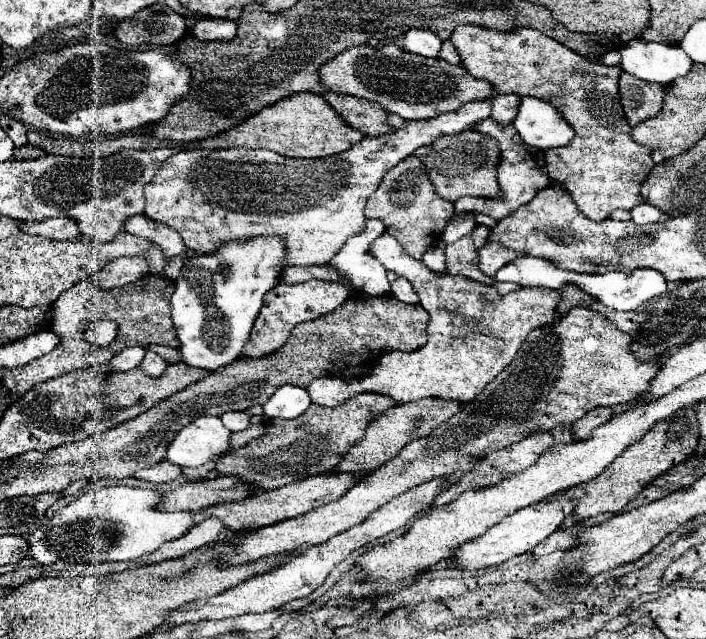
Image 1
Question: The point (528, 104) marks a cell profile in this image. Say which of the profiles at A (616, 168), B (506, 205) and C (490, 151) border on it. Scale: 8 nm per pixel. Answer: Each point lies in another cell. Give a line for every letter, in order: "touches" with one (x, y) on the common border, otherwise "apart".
A: touches (558, 111)
B: touches (524, 141)
C: apart

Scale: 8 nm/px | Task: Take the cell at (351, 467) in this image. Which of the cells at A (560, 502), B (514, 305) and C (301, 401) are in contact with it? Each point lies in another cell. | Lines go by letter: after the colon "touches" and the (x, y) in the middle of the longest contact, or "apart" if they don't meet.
A: apart
B: touches (431, 397)
C: apart

